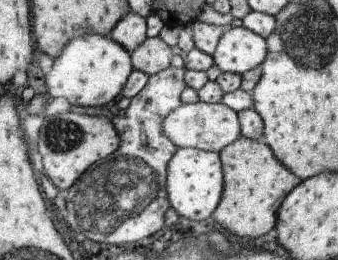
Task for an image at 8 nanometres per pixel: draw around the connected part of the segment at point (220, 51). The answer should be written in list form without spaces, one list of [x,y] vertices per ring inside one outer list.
[[[244,25],[234,27],[221,37],[211,56],[223,72],[243,76],[268,59],[268,42],[261,34],[254,33]]]

